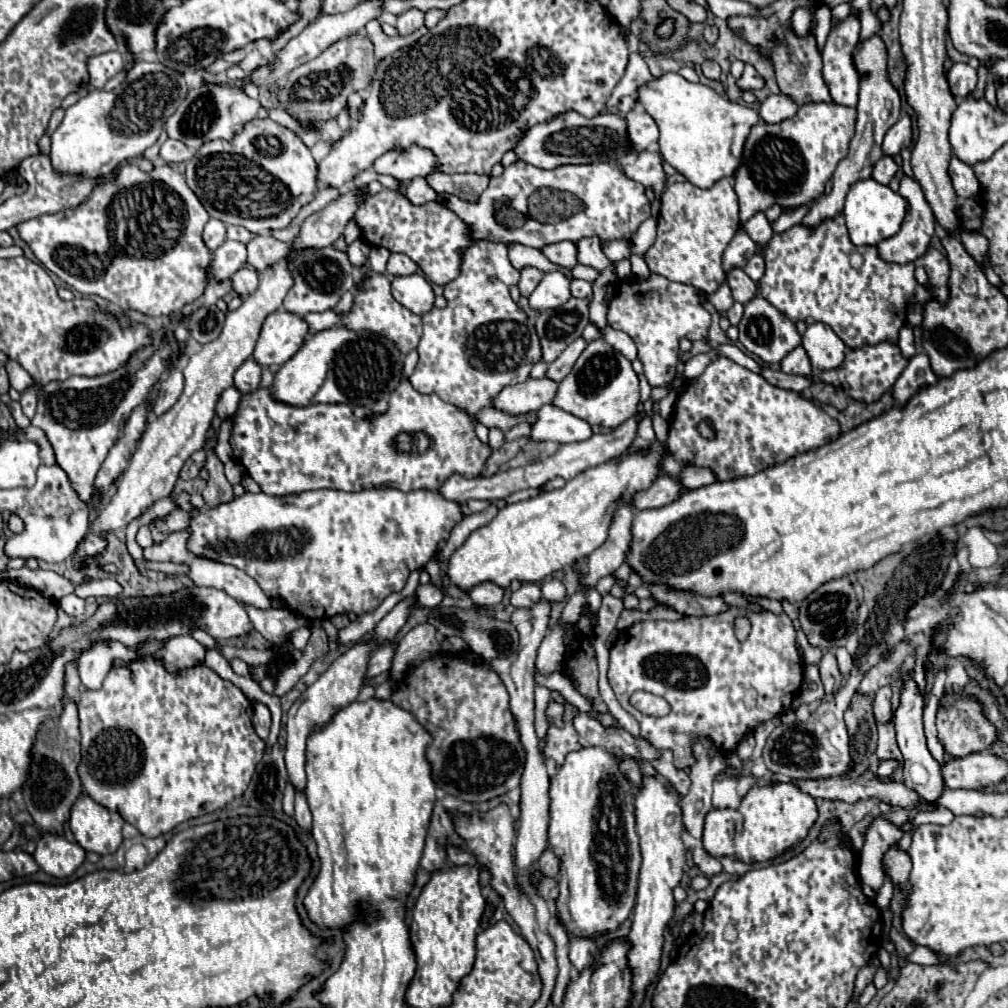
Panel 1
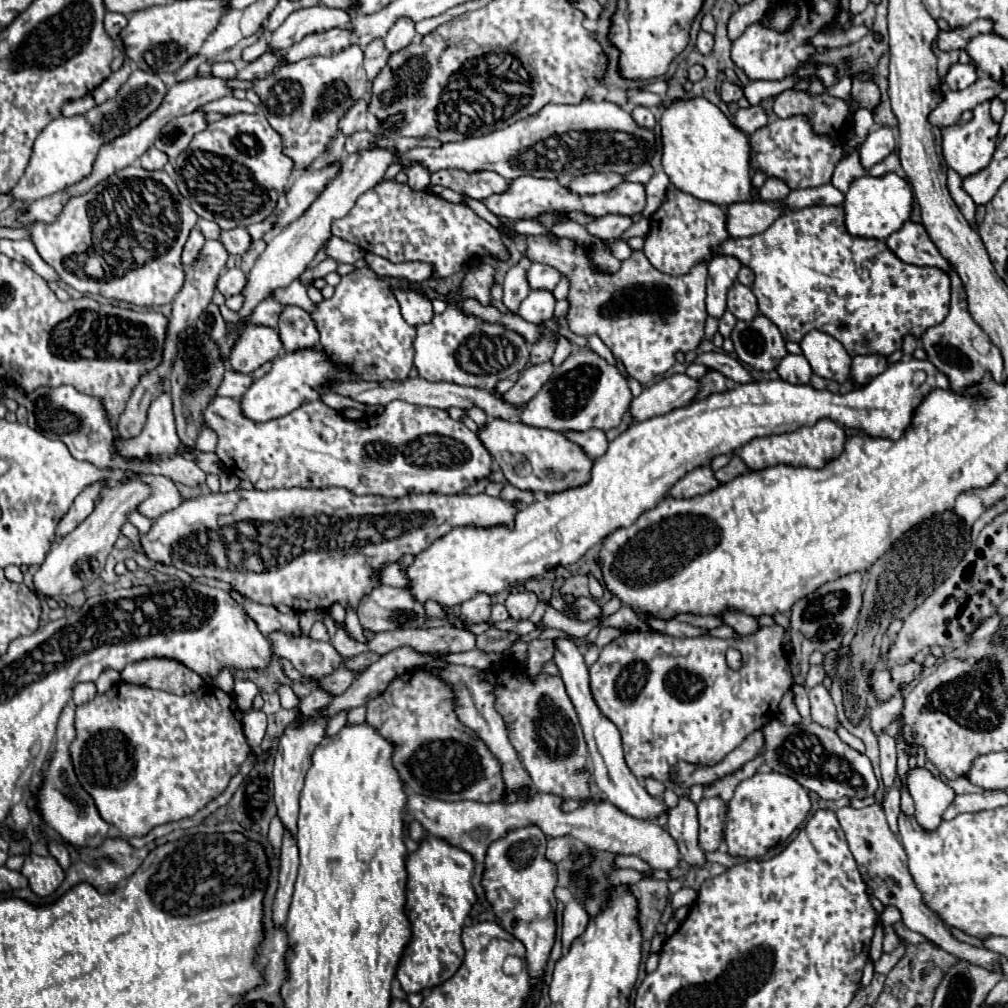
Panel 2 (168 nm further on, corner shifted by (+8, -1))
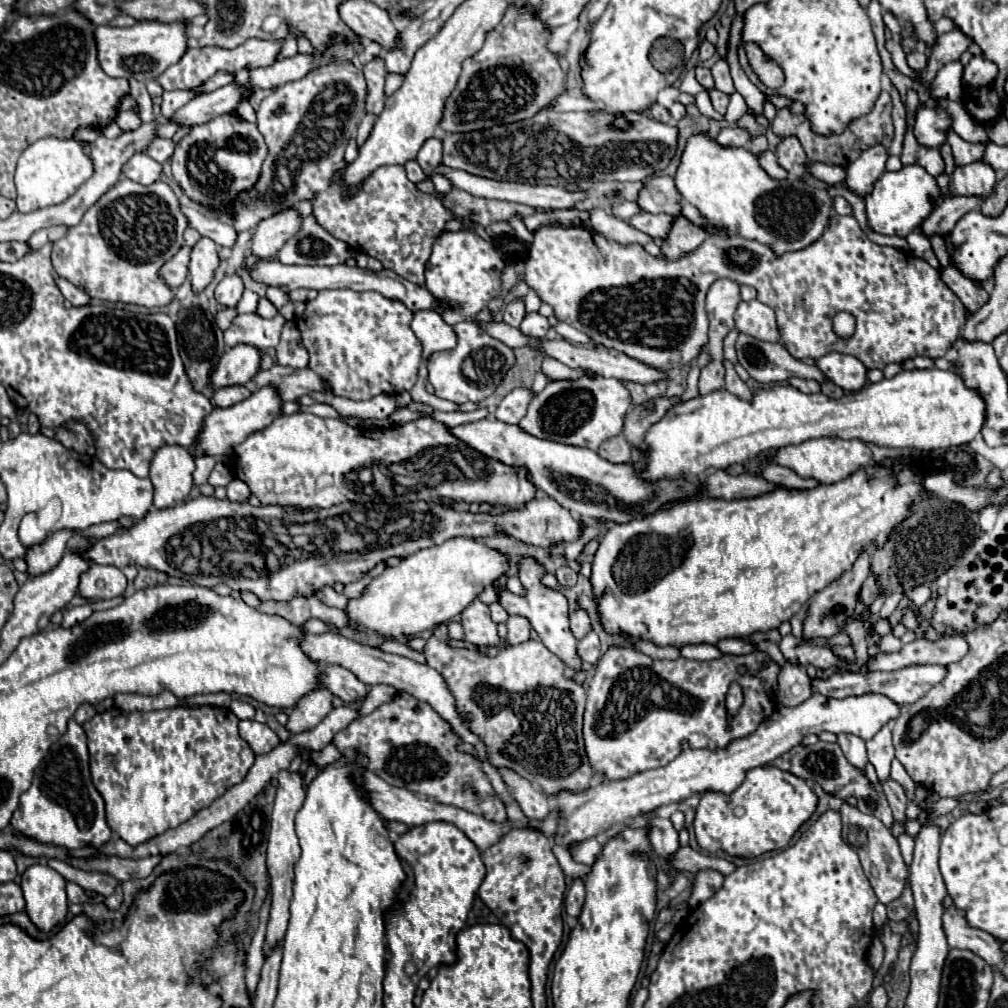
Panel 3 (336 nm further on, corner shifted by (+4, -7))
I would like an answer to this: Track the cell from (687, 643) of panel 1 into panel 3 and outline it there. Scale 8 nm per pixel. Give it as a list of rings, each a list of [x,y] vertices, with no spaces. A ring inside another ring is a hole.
[[[609,648],[601,656],[587,690],[583,740],[593,772],[609,780],[619,780],[669,764],[685,746],[717,750],[725,748],[737,736],[755,732],[765,716],[775,710],[761,680],[755,678],[757,668],[767,660],[769,656],[765,652],[753,652],[749,656],[725,654],[711,662],[687,658],[651,660],[633,648]],[[743,662],[747,662],[749,672],[737,674]],[[735,680],[743,688],[745,702],[729,722],[723,702],[729,684]]]

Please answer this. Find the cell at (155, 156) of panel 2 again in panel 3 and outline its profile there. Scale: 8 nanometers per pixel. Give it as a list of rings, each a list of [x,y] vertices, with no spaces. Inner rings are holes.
[[[137,152],[129,158],[129,162],[121,170],[121,178],[129,178],[139,184],[153,184],[161,176],[161,164],[149,160],[143,152]]]

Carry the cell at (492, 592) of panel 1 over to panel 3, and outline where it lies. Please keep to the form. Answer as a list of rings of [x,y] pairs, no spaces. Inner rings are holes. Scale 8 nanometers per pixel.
[[[473,600],[461,612],[461,624],[465,628],[465,638],[463,638],[465,642],[479,646],[479,648],[489,648],[489,646],[501,644],[497,626],[489,616],[489,606],[481,604],[479,600]]]

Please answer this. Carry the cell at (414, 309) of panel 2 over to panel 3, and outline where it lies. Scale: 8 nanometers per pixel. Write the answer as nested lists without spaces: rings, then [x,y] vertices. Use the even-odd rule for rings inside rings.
[[[425,310],[425,312],[415,312],[413,318],[413,332],[423,344],[423,358],[421,358],[421,386],[425,388],[427,384],[427,362],[433,352],[449,350],[457,344],[457,336],[449,324],[443,322],[439,312],[435,310]]]

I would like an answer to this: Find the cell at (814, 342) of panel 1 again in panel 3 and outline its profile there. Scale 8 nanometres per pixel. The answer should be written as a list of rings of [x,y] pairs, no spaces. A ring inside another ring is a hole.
[[[831,352],[829,356],[817,360],[817,366],[831,382],[841,386],[843,390],[857,392],[867,384],[867,368],[855,356],[841,356],[837,352]]]

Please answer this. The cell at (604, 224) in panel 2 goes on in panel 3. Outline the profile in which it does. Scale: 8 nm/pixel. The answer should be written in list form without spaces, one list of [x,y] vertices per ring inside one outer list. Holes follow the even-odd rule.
[[[641,212],[641,214],[637,214],[637,216],[631,218],[631,224],[637,230],[641,230],[641,232],[653,236],[653,238],[665,240],[667,234],[669,234],[669,230],[671,230],[673,216],[669,216],[669,214],[649,214],[649,212]]]

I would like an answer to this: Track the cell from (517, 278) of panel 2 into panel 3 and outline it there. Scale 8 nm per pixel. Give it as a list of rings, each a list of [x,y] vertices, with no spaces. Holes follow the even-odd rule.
[[[513,302],[513,304],[509,304],[509,306],[503,310],[503,322],[509,324],[509,326],[515,326],[515,328],[519,328],[523,316],[525,316],[523,302]]]

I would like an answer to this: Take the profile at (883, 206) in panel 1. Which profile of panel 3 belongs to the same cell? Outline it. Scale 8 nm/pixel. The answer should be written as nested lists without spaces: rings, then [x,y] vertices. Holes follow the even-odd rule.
[[[909,164],[897,172],[885,172],[875,182],[873,192],[865,196],[867,222],[879,234],[907,238],[909,232],[919,228],[921,222],[933,212],[935,202],[939,198],[941,198],[941,190],[937,186],[937,180],[931,174],[927,174],[927,170],[921,168],[919,164]]]

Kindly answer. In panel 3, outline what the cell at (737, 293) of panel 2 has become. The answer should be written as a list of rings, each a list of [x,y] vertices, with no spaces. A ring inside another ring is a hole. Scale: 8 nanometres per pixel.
[[[759,300],[739,304],[735,312],[735,326],[739,332],[751,338],[783,344],[775,312],[767,304],[761,304]]]

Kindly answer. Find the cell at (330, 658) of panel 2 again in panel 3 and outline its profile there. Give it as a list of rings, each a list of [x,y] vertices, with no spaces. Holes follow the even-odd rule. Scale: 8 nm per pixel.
[[[337,664],[325,666],[325,670],[321,672],[321,678],[323,678],[323,684],[345,704],[355,704],[359,700],[365,700],[369,694],[367,684],[363,684],[353,672]]]

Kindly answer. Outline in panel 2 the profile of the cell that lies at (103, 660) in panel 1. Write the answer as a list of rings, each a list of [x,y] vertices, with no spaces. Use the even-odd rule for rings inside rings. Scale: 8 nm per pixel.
[[[81,682],[73,688],[73,702],[79,706],[79,704],[85,704],[89,700],[93,700],[93,696],[97,694],[95,690],[95,684],[93,682]]]

